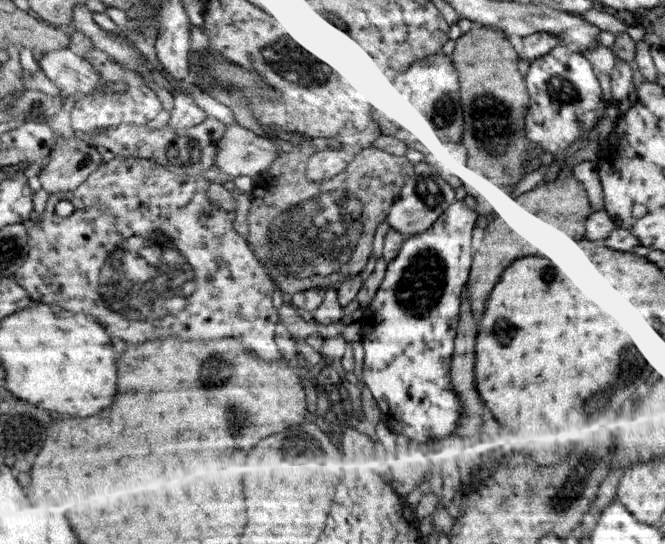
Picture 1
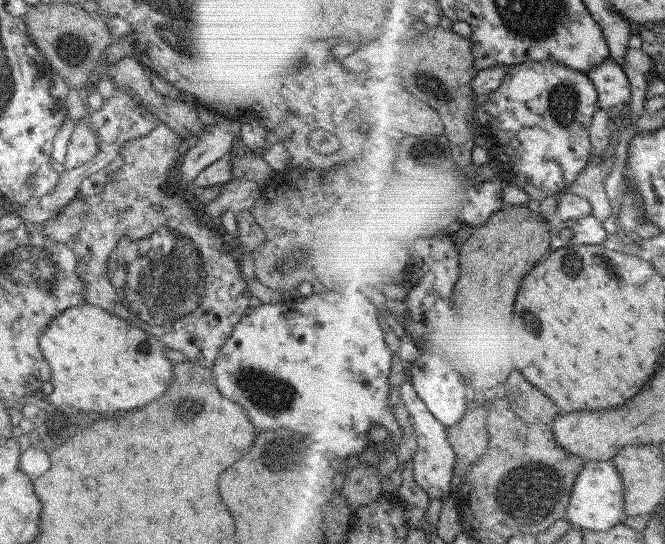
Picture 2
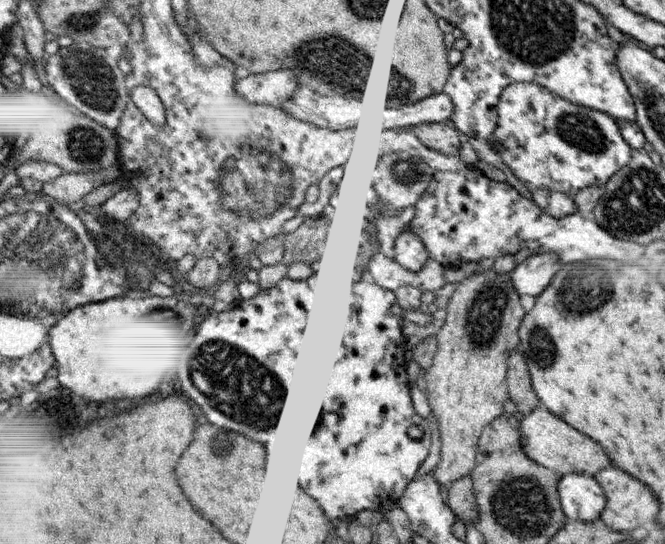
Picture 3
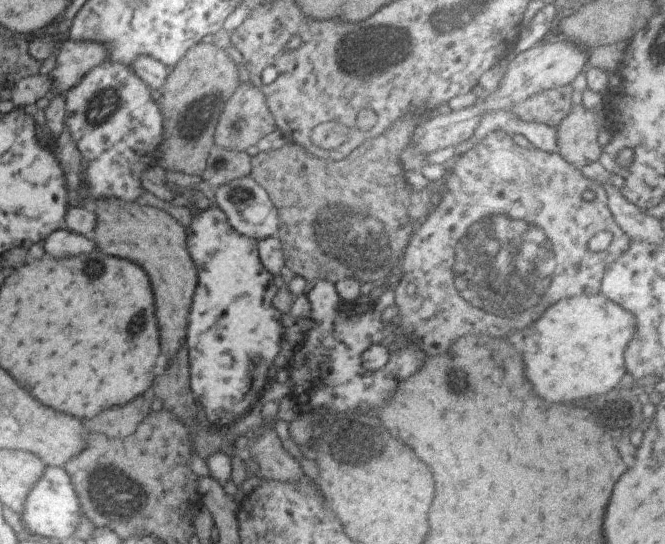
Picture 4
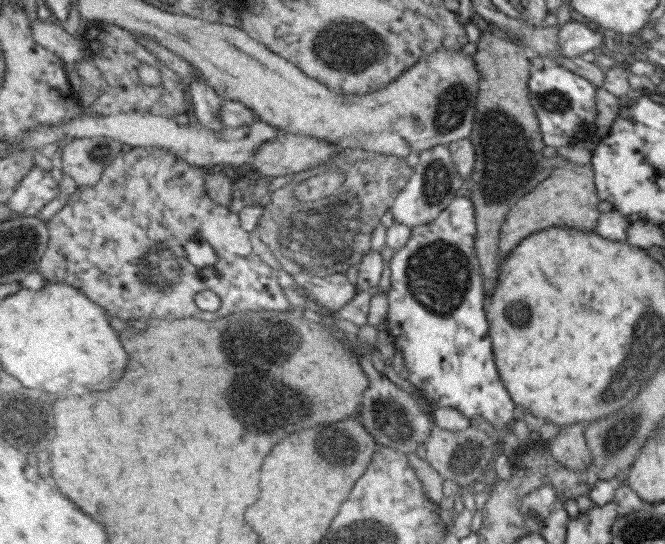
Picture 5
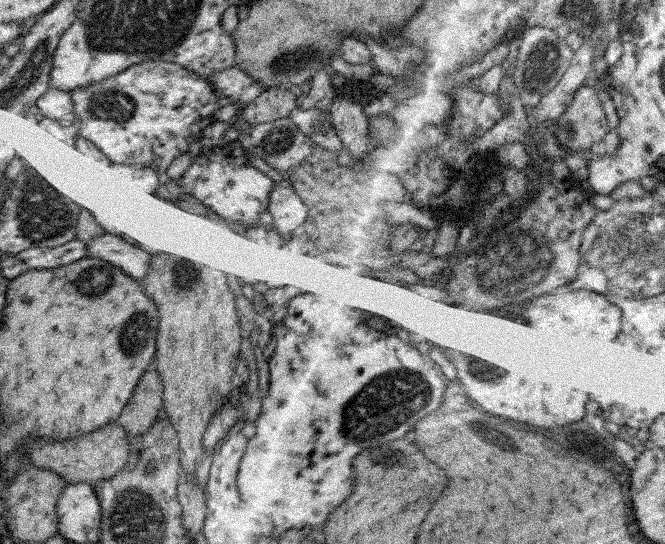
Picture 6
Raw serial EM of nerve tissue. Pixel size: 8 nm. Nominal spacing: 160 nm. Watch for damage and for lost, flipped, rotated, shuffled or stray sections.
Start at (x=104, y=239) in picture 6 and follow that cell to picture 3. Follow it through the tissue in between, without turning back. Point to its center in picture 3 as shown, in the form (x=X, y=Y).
(x=534, y=276)

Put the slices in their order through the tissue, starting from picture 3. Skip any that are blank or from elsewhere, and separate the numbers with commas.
3, 6, 2, 4, 1, 5

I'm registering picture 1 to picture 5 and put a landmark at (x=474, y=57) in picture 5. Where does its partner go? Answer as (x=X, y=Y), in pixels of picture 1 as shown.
(x=473, y=45)

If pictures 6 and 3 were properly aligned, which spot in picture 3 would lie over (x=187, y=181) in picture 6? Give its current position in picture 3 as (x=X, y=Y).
(x=517, y=215)

